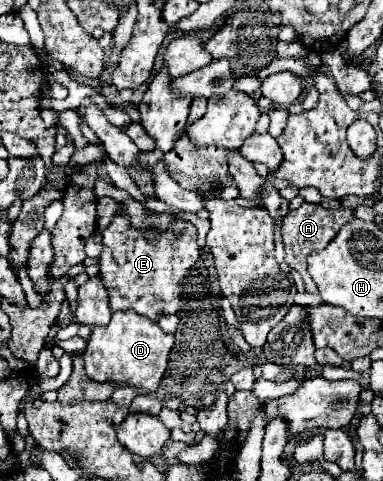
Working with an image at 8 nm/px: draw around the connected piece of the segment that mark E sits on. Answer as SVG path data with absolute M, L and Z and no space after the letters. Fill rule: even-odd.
M119 206L111 224L101 230L103 250L99 254L99 278L107 288L109 308L117 310L135 310L141 316L157 322L161 314L177 314L183 300L183 284L191 268L199 258L197 248L197 230L191 222L173 220L167 230L159 230L155 240L145 238L149 228L135 228L125 212ZM191 254L191 260L189 260Z

